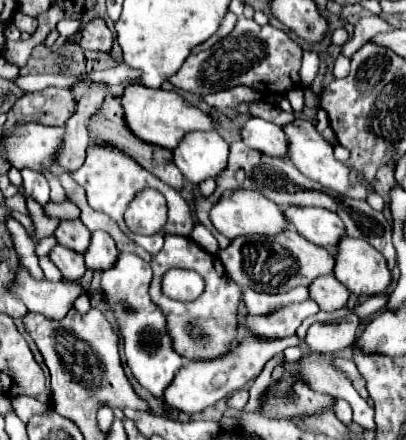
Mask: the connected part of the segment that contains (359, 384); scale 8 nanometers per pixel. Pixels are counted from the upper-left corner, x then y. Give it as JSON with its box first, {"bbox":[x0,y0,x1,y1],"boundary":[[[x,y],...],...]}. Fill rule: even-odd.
{"bbox":[336,359,368,399],"boundary":[[[336,359],[336,367],[338,369],[342,369],[342,371],[346,371],[348,375],[350,375],[350,379],[352,379],[352,383],[354,383],[354,387],[356,387],[356,391],[366,399],[368,397],[368,391],[366,391],[366,383],[364,383],[364,379],[362,379],[362,375],[358,373],[358,369],[356,369],[356,363],[352,361],[352,359]]]}

